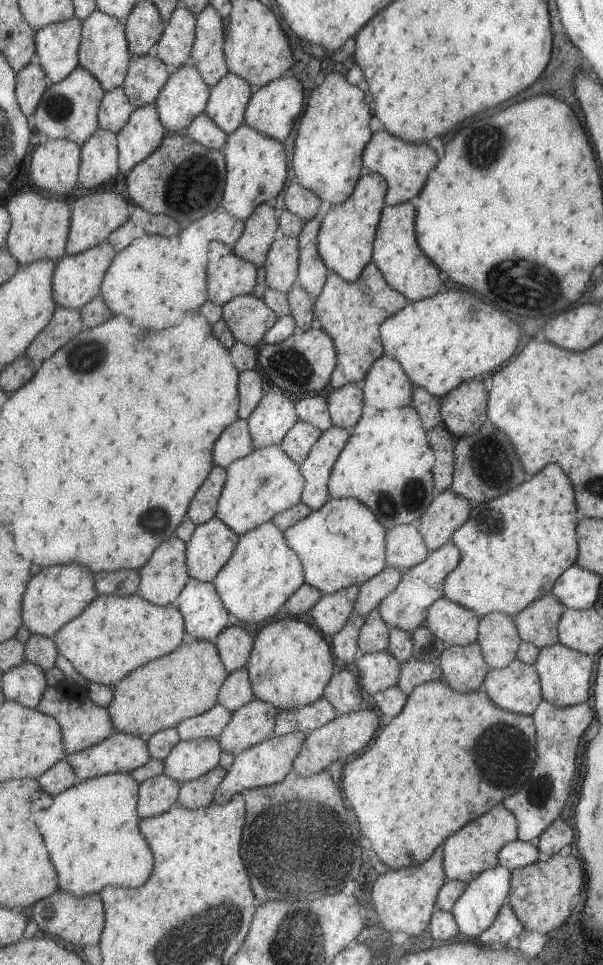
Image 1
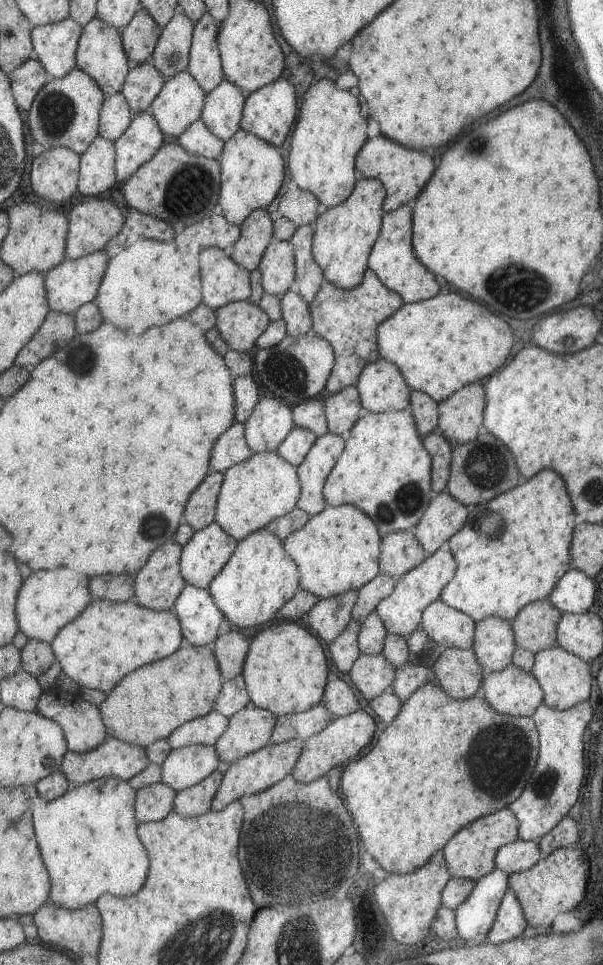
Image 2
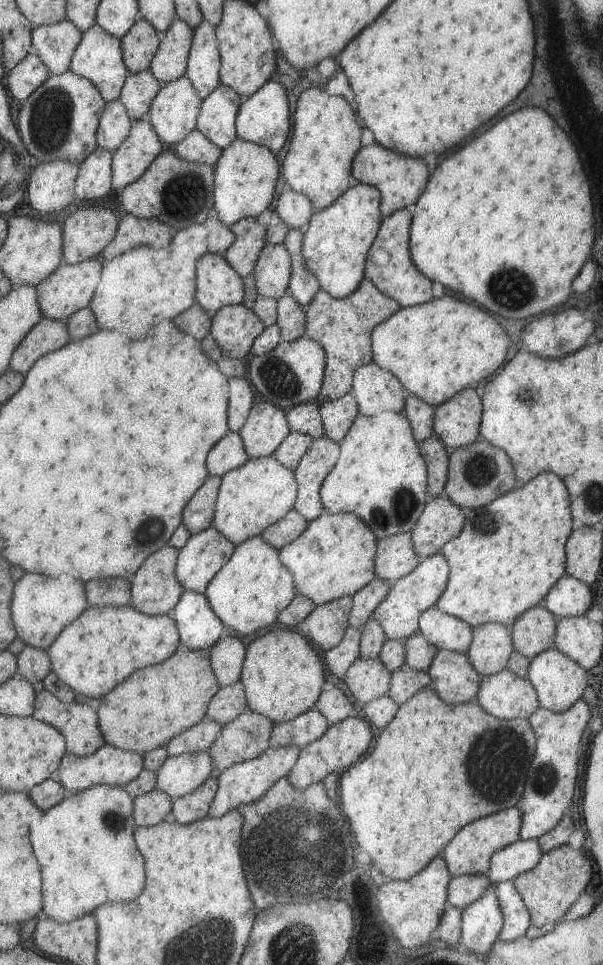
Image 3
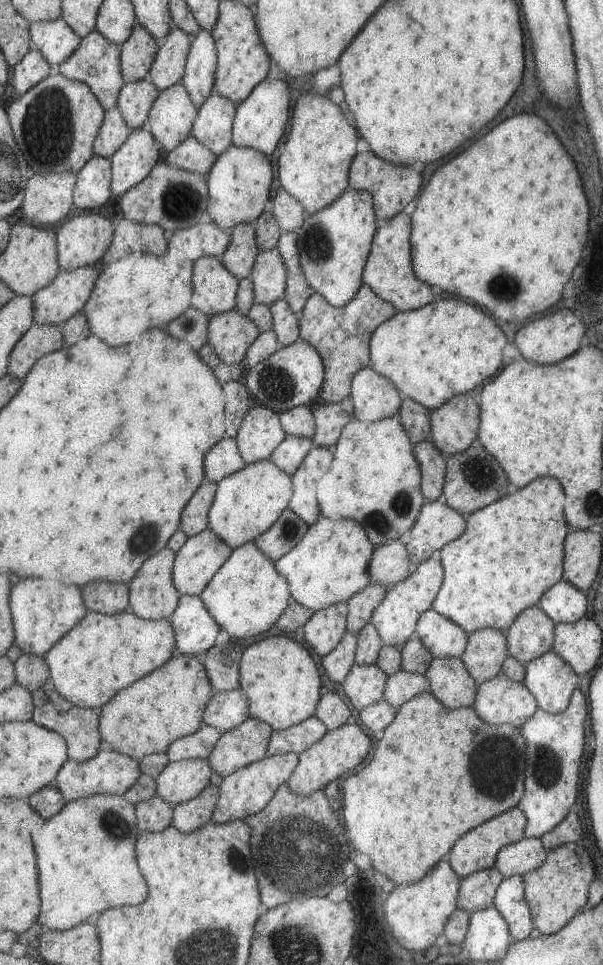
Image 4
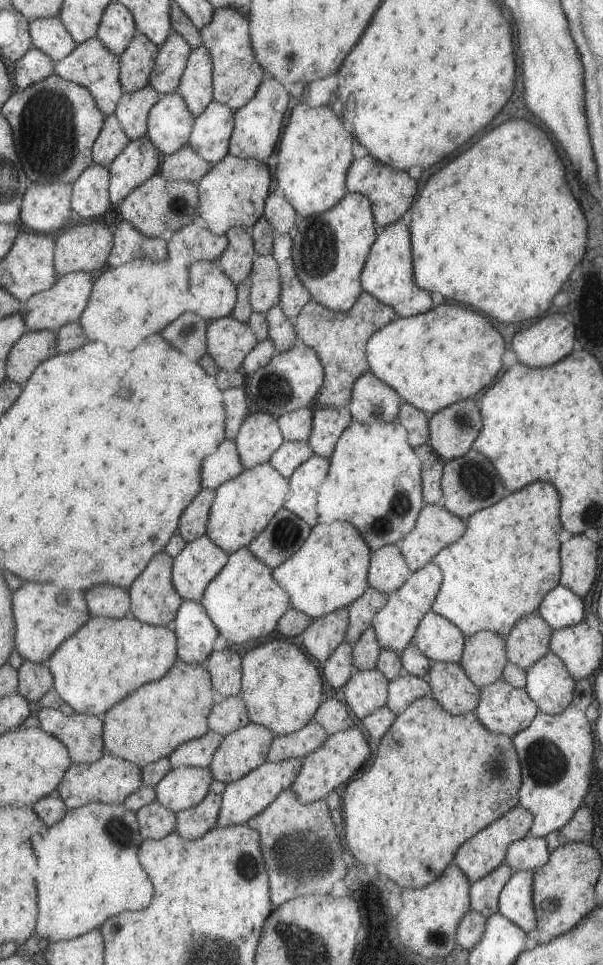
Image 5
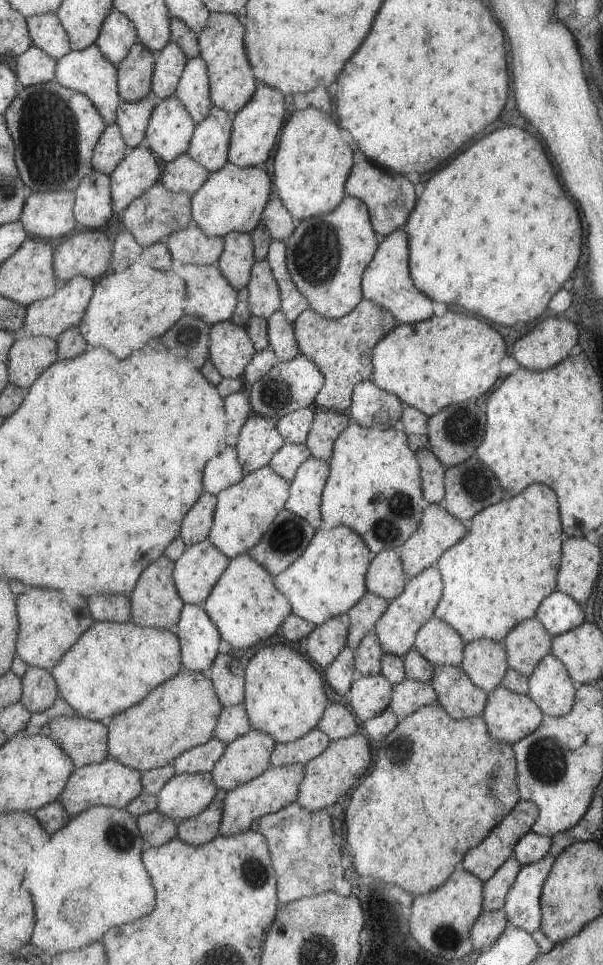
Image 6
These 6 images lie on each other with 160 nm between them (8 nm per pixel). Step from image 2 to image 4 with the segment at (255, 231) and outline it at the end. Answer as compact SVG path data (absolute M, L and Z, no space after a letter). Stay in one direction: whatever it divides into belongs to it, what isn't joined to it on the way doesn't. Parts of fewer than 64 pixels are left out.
M251 224L233 225L228 232L230 243L219 259L220 263L239 281L250 275L259 250Z

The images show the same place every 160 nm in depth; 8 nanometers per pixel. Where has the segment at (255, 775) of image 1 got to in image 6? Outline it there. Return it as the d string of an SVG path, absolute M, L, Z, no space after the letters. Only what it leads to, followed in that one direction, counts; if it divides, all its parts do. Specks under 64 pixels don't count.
M293 763L280 767L267 767L259 776L253 777L249 782L238 785L233 790L226 791L222 800L223 810L218 834L230 837L237 833L250 830L251 823L263 815L278 811L285 805L296 800L296 794L304 775L304 765Z

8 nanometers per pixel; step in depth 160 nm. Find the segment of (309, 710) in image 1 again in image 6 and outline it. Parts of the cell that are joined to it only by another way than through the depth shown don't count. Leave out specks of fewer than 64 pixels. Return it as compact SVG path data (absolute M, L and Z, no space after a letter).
M317 727L306 732L300 739L290 743L275 743L269 757L271 767L280 767L293 763L304 765L321 754L331 742L330 738Z

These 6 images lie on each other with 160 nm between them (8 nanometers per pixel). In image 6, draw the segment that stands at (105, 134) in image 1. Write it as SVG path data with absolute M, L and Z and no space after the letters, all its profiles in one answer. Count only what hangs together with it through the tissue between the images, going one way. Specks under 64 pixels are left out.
M97 171L86 174L74 190L72 215L80 229L104 230L111 218L110 175Z

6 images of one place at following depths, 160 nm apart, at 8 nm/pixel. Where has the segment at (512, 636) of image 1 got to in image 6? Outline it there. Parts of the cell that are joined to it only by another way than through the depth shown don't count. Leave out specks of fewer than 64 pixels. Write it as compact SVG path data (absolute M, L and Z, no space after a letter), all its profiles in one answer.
M489 639L464 643L460 667L475 686L490 693L500 686L508 669L505 649L502 643Z

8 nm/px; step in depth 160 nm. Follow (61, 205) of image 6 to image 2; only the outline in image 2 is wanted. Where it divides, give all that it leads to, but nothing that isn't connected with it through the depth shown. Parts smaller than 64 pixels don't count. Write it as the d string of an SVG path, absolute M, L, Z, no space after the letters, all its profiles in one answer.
M64 147L41 152L29 164L31 192L49 205L71 198L77 187L79 158L79 154Z

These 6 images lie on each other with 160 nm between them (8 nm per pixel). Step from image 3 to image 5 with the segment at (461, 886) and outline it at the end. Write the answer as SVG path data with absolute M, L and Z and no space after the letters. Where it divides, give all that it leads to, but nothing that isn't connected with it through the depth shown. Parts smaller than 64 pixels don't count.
M507 864L498 865L483 878L469 884L469 908L483 917L498 913L498 895L512 874Z

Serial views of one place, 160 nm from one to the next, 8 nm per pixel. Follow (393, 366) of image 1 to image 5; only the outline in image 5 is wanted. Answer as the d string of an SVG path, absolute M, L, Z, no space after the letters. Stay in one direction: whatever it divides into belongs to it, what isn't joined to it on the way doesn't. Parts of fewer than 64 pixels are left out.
M367 372L352 384L347 408L353 421L370 425L397 420L400 404L399 395L392 388Z

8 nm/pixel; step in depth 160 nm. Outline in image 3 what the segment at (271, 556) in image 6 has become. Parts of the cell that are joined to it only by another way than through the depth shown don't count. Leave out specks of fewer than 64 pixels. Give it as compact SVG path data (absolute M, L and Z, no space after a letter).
M291 509L278 522L267 526L260 536L279 551L285 544L300 536L307 524L308 522L297 510Z

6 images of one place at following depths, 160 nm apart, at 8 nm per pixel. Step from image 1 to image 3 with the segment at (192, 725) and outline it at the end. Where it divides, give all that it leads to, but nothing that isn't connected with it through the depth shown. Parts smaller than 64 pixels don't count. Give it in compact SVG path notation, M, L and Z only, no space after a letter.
M205 715L198 724L173 736L167 742L165 751L168 756L178 756L189 752L206 752L221 732L221 728L221 725Z

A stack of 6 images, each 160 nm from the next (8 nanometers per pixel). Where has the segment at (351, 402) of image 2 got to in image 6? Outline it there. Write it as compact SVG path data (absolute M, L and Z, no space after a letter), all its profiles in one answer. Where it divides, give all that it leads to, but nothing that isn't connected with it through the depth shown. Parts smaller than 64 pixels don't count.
M327 410L315 413L304 442L309 447L310 456L329 462L334 440L348 424L347 416L339 411Z

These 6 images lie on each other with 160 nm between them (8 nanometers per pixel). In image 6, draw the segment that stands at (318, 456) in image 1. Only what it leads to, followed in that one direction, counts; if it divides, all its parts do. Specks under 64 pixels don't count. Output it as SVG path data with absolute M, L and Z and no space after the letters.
M309 457L289 482L284 509L306 520L314 530L323 528L319 501L328 477L328 463Z

